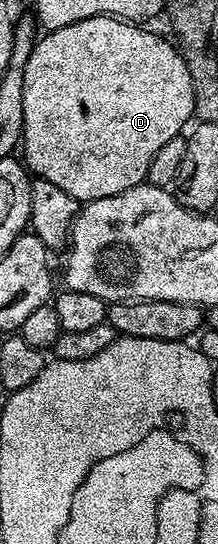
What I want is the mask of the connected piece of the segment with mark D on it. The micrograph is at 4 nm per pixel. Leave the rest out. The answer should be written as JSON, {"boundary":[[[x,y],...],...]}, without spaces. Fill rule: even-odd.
{"boundary":[[[94,16],[85,18],[81,22],[73,22],[73,26],[61,26],[52,32],[44,31],[36,39],[33,50],[29,54],[29,62],[25,62],[23,75],[23,139],[21,141],[21,153],[23,152],[21,160],[32,177],[53,182],[57,190],[65,190],[65,194],[80,202],[109,198],[113,194],[121,194],[133,186],[144,183],[157,150],[161,150],[165,142],[180,135],[188,127],[187,119],[195,116],[195,103],[193,102],[193,82],[189,78],[183,53],[171,40],[172,45],[169,41],[162,40],[157,33],[146,32],[143,28],[146,27],[135,22],[117,20],[114,16]]]}

